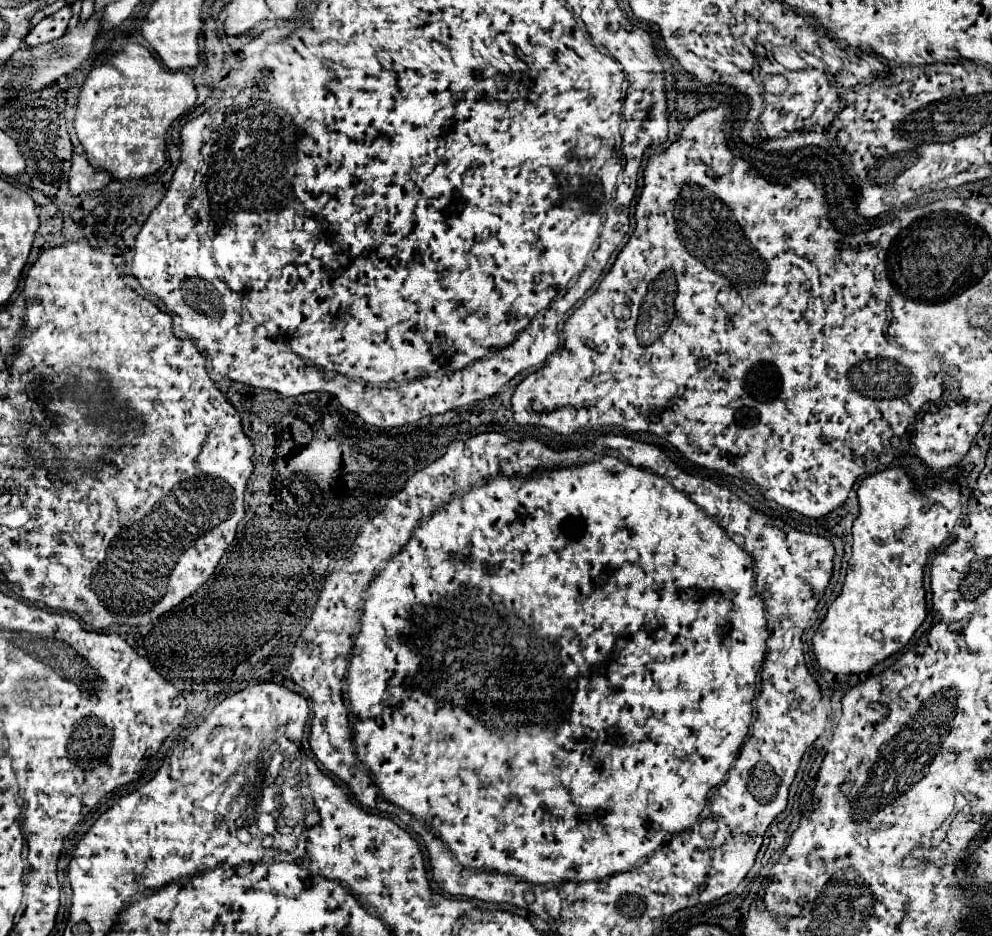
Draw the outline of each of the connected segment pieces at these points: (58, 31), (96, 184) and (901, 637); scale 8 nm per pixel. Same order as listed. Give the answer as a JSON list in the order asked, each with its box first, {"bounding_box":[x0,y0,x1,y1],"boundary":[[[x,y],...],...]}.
[{"bounding_box":[26,5,72,45],"boundary":[[[64,5],[60,11],[56,11],[54,15],[42,19],[28,35],[26,35],[26,43],[28,45],[40,45],[40,43],[48,43],[48,41],[56,41],[60,39],[60,35],[64,35],[68,21],[72,17],[72,5]]]},{"bounding_box":[68,153,112,195],"boundary":[[[78,153],[72,155],[72,169],[70,169],[70,181],[68,181],[72,195],[80,195],[82,191],[102,189],[110,183],[110,179],[112,179],[110,173],[104,169],[94,169],[88,163],[86,155],[78,155]]]},{"bounding_box":[814,467,962,673],"boundary":[[[902,467],[886,469],[866,477],[858,489],[860,515],[852,525],[852,557],[854,567],[846,571],[842,593],[830,603],[826,619],[814,633],[814,653],[822,669],[832,673],[862,673],[872,665],[884,661],[892,653],[908,645],[916,629],[926,619],[926,591],[924,591],[924,567],[936,547],[940,547],[956,521],[962,515],[960,487],[954,483],[938,483],[926,491],[914,491],[908,471]]]}]

